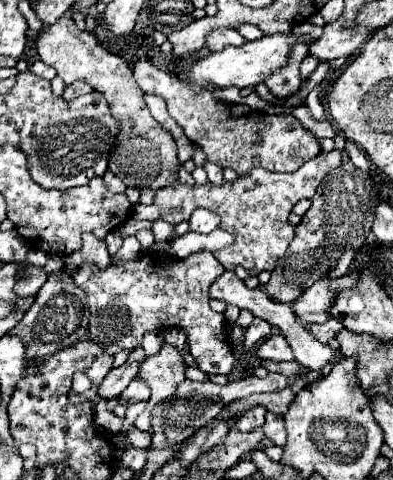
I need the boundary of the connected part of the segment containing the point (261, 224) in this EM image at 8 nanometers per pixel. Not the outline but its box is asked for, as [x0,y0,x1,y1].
[155,150,341,276]

